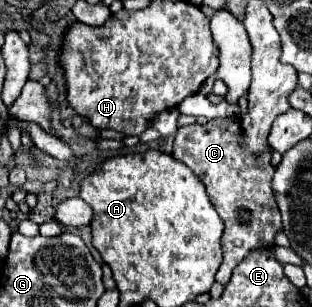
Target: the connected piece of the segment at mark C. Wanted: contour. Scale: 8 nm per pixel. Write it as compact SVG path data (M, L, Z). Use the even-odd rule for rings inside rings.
M237 118L209 120L207 124L191 124L179 128L173 144L173 158L189 166L195 176L205 184L209 200L221 220L225 222L223 262L215 280L227 284L231 280L233 268L247 256L249 250L261 246L261 242L273 242L275 234L283 228L277 202L271 192L271 176L275 168L271 166L271 154L251 156L241 148L241 128Z

